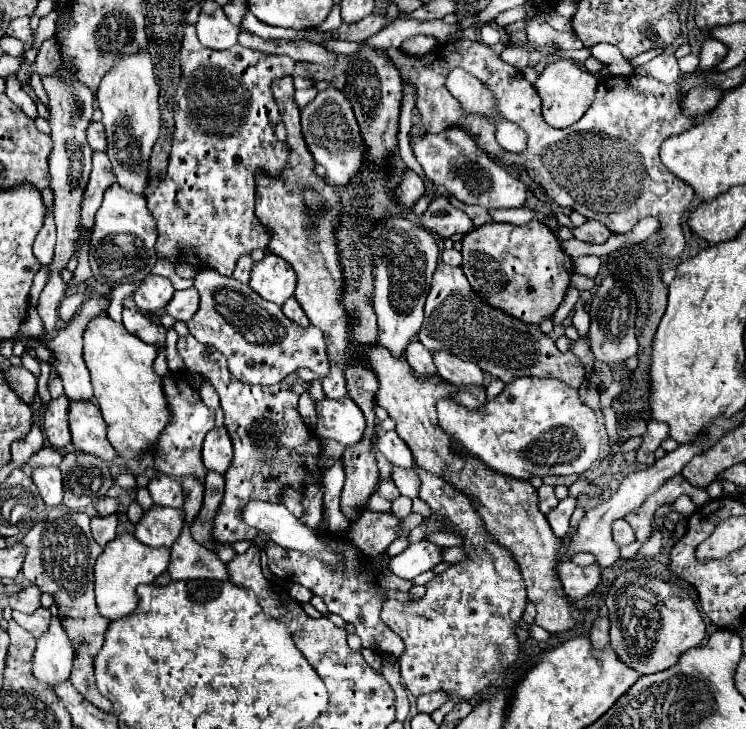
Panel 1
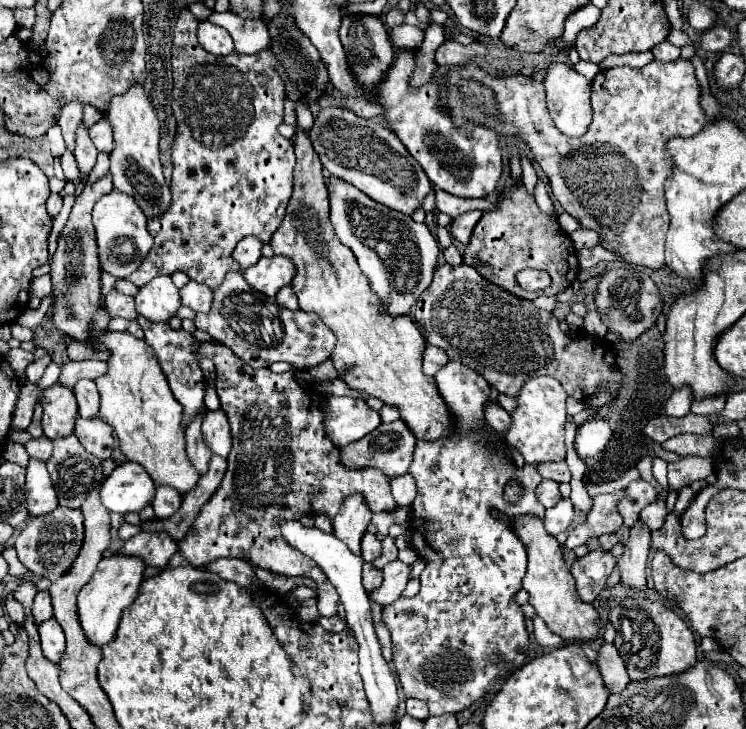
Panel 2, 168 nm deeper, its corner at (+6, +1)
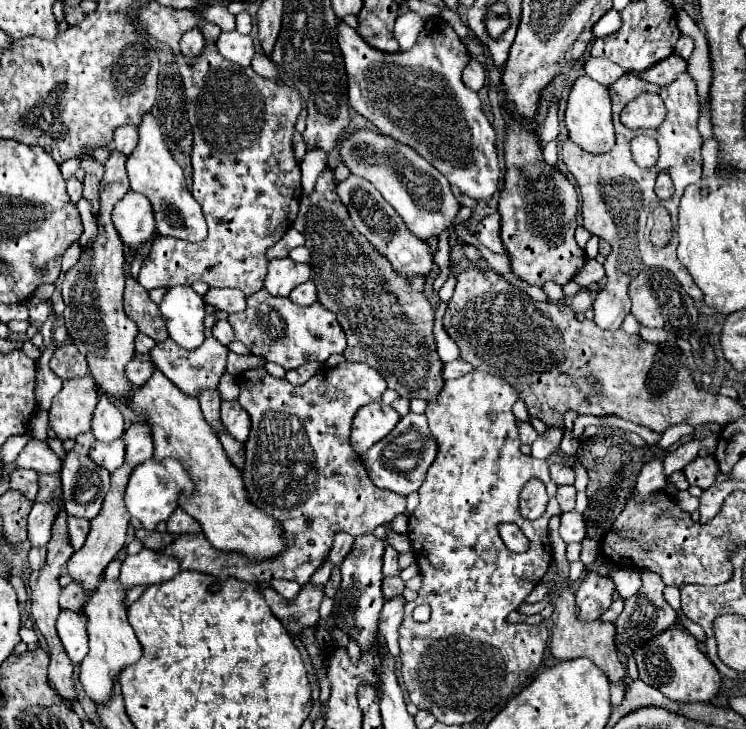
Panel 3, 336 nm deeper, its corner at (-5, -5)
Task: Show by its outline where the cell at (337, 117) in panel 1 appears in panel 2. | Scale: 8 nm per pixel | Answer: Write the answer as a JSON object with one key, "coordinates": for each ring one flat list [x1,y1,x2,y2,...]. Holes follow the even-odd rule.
{"coordinates":[[325,107,317,113,313,127,307,131,323,167,337,179,353,183,359,191,405,215,421,207,431,183,421,165,405,151,405,145,383,123,357,117,349,109]]}

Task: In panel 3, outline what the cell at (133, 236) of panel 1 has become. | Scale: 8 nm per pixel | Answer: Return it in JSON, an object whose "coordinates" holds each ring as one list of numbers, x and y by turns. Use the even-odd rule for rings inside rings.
{"coordinates":[[128,191,126,197,116,203,112,221,124,241,124,247,132,249,134,255,138,255,140,243,148,241,156,229,150,201,136,191]]}

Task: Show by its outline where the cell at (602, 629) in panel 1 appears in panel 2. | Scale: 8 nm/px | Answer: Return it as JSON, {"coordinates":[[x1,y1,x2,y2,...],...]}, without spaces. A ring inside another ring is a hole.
{"coordinates":[[607,641,601,643,597,651,597,667,611,693,621,693,625,685,631,681,613,643,607,643]]}

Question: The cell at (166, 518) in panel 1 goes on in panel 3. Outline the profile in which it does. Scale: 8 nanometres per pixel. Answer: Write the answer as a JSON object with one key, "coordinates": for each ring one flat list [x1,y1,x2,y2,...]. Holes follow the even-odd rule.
{"coordinates":[[142,549,140,553,130,555,122,561,118,581,120,585,124,585,124,589,132,589,162,583,168,577,174,577,178,571,180,565,172,557,166,557,152,549]]}

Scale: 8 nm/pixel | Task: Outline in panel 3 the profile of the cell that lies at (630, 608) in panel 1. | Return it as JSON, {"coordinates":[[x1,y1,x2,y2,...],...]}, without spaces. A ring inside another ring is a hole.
{"coordinates":[[670,627,662,635,654,637,646,647,636,651,634,655,640,679,662,691,666,697,674,701,712,701,714,695,720,691,720,675,716,667,708,661,708,657,698,649,696,639,680,627]]}

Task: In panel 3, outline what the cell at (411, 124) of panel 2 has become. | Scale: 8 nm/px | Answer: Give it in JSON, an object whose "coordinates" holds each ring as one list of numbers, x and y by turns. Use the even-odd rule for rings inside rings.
{"coordinates":[[432,17,426,21,426,29,420,33,410,51,380,53,378,49,372,49,372,45,364,43,364,39,344,21,340,21,338,27,338,43,348,73,348,101,362,117,366,117,380,133,416,149,426,161,448,177,450,185,458,185,468,197,490,199,496,193,500,179,496,133,480,109,478,93,470,91,462,83,462,71,472,57,456,31,442,17]]}

